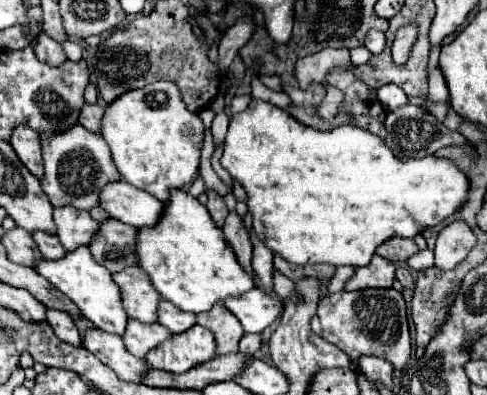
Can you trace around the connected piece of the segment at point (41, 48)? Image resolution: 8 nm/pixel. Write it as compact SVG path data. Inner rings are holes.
M44 33L38 35L38 43L34 45L34 53L36 53L36 57L42 63L48 63L52 67L60 67L68 59L66 53L64 53L64 49L62 49L62 45L56 43L54 39L50 39Z

